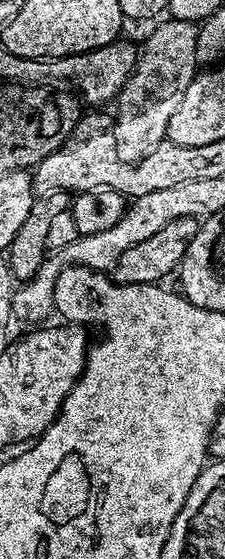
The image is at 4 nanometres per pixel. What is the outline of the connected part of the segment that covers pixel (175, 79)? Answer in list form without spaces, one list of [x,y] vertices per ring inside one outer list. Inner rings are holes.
[[[170,18],[156,23],[147,36],[143,48],[138,53],[135,69],[119,91],[117,105],[119,112],[115,116],[115,137],[117,152],[125,162],[135,164],[145,154],[149,154],[162,140],[167,139],[169,118],[173,118],[173,110],[177,110],[177,102],[189,90],[189,82],[193,82],[197,71],[195,51],[197,50],[196,25]]]

